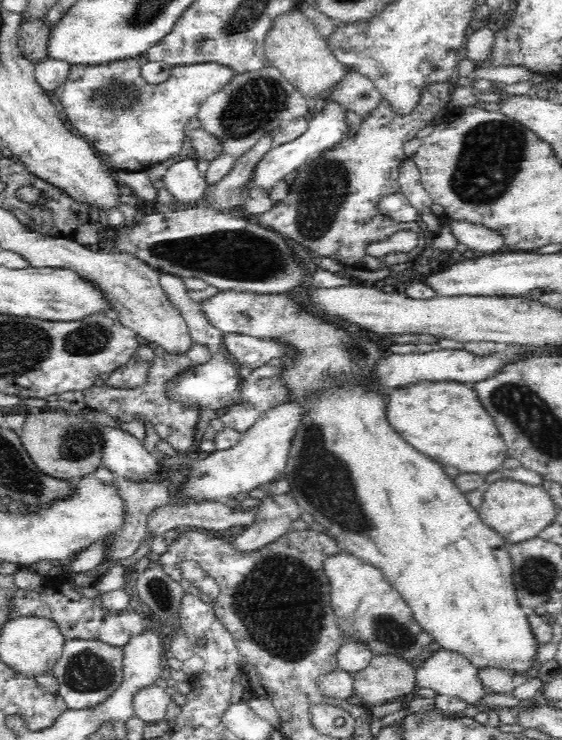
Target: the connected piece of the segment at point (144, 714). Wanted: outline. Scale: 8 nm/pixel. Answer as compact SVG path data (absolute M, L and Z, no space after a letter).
M155 683L143 686L131 694L134 715L144 722L160 720L164 717L170 701L170 695Z

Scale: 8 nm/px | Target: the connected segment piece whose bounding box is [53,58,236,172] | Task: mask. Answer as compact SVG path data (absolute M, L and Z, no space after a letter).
M138 58L116 60L108 64L73 65L68 78L54 90L54 96L64 108L66 120L78 130L82 137L92 142L92 146L103 154L109 162L123 171L144 172L160 161L173 158L182 150L184 142L183 128L195 116L197 106L211 94L224 88L236 76L236 71L226 64L200 63L190 65L172 65L169 77L159 84L147 83L140 74Z

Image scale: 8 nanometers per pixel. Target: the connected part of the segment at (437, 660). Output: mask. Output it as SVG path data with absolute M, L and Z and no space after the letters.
M440 649L428 654L422 664L416 665L415 679L417 688L432 688L440 696L456 696L474 704L484 696L477 674L478 670L462 656Z

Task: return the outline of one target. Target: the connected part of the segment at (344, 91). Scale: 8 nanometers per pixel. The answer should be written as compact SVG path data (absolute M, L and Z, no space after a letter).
M354 70L344 73L340 82L330 90L329 97L361 116L362 120L370 118L383 102L374 83L367 76Z

